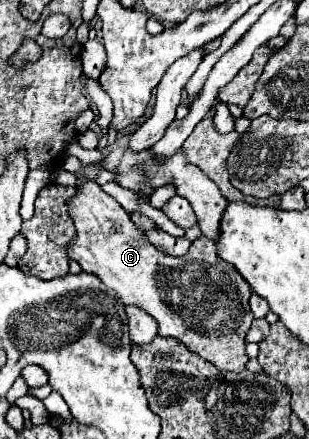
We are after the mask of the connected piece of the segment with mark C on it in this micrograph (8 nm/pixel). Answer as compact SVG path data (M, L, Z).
M85 182L77 190L77 196L69 202L69 214L77 228L77 238L67 246L67 254L71 260L79 262L81 268L89 274L99 276L107 288L115 290L123 304L133 304L147 314L151 314L159 324L159 336L171 336L179 340L187 350L195 352L203 360L215 364L221 372L241 372L247 366L245 354L245 334L253 322L253 312L249 308L251 288L247 280L235 270L233 264L225 262L217 256L217 244L207 236L199 236L189 252L181 258L167 256L159 252L153 244L147 242L143 230L131 222L129 214L123 206L109 194L101 190L95 182Z

